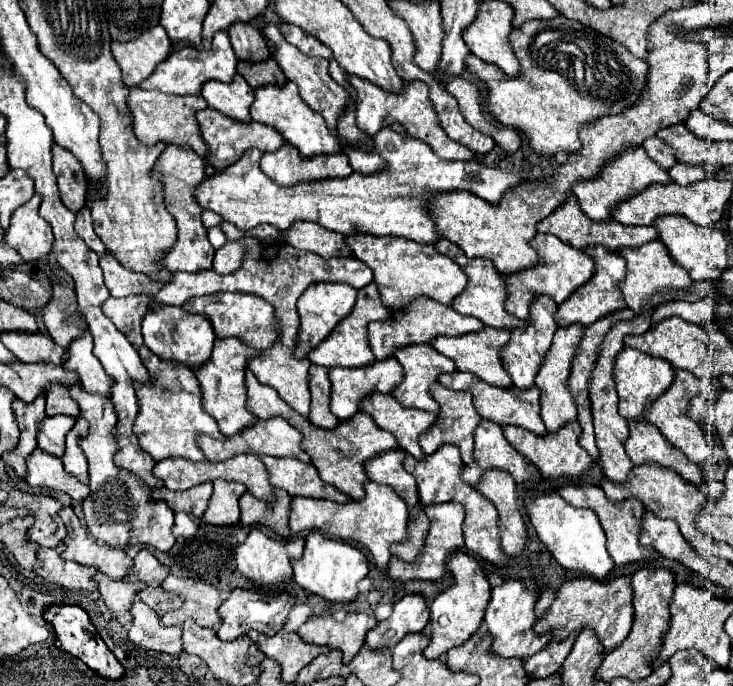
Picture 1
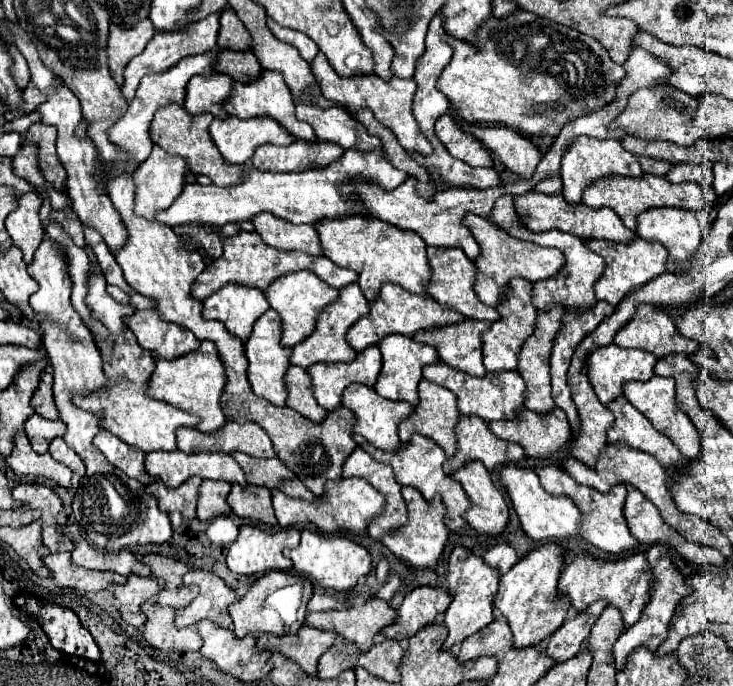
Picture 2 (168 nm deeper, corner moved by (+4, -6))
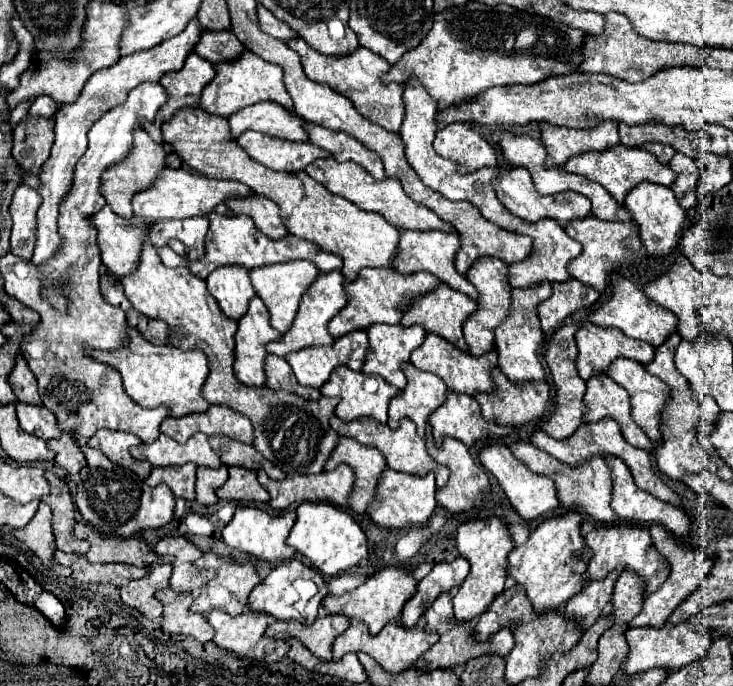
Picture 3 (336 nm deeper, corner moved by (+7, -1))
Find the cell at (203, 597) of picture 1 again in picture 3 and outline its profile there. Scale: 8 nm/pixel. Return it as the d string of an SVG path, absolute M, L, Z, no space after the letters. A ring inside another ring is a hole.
M202 554L200 560L196 560L196 568L200 570L214 570L216 576L206 584L202 586L200 594L194 598L190 610L192 612L198 612L198 614L208 614L210 610L218 608L218 610L224 610L226 614L232 614L232 616L238 616L246 610L246 600L248 600L248 594L254 590L254 586L260 582L256 570L252 568L252 564L238 564L234 560L228 560L228 558L220 558L216 554Z

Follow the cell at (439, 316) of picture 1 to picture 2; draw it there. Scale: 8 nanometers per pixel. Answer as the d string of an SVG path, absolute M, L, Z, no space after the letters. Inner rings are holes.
M383 283L379 289L379 297L375 301L369 301L369 313L363 315L351 329L347 331L347 343L355 347L357 353L361 353L365 347L379 343L389 333L401 333L407 337L413 337L415 331L419 329L433 329L433 327L445 327L451 323L459 323L465 317L449 307L439 305L431 295L415 295L409 293L407 289L395 285L395 283Z

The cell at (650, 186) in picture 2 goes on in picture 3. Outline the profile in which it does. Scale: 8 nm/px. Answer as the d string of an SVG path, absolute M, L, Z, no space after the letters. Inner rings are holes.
M616 146L614 150L604 150L604 152L588 152L582 154L578 158L570 158L570 162L564 166L564 170L584 176L592 182L598 182L600 186L604 186L612 198L618 204L624 204L626 194L638 186L640 182L654 182L654 184L662 184L666 188L670 188L676 180L676 172L670 170L670 166L660 164L650 152L642 150L642 148L626 148L626 146Z

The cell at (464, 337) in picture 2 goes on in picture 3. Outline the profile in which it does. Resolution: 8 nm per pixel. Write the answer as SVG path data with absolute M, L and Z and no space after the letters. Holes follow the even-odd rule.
M440 284L438 290L434 290L434 292L426 294L424 298L416 300L414 306L410 306L410 308L406 310L406 314L404 314L404 318L402 318L400 324L402 324L402 326L414 326L414 324L418 324L418 326L422 326L426 332L438 334L438 336L442 336L444 340L448 340L450 344L458 346L462 352L468 352L468 344L464 342L462 326L464 326L464 322L466 322L476 310L478 310L478 304L476 304L474 300L470 300L468 296L464 296L464 294L448 288L446 284Z

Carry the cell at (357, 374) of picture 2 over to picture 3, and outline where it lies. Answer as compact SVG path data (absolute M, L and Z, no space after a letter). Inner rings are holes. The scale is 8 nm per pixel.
M356 330L336 340L334 346L306 348L300 352L292 352L286 356L286 360L302 386L320 390L330 380L330 374L338 366L348 366L350 370L360 372L366 352L368 352L368 334L364 330Z

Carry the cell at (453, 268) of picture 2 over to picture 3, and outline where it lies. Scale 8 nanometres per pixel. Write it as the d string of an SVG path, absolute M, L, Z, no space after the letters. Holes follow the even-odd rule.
M402 230L400 236L400 248L398 248L398 258L394 262L394 268L400 274L414 274L414 272L430 272L436 274L436 278L440 282L444 282L446 286L450 286L452 290L464 292L468 298L478 300L478 290L456 272L454 266L454 258L460 250L460 240L458 234L454 232L438 232L438 230L428 230L428 232L412 232L412 230Z

